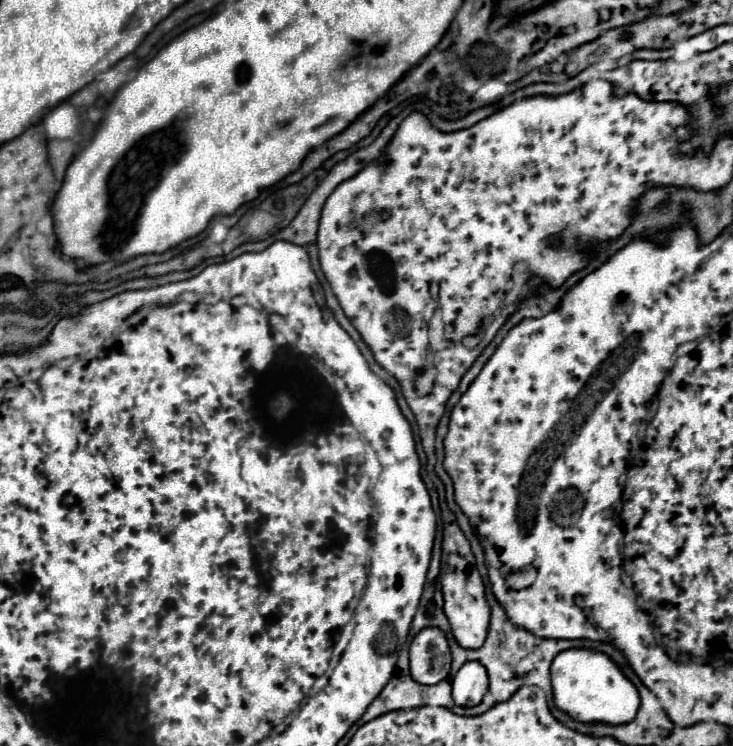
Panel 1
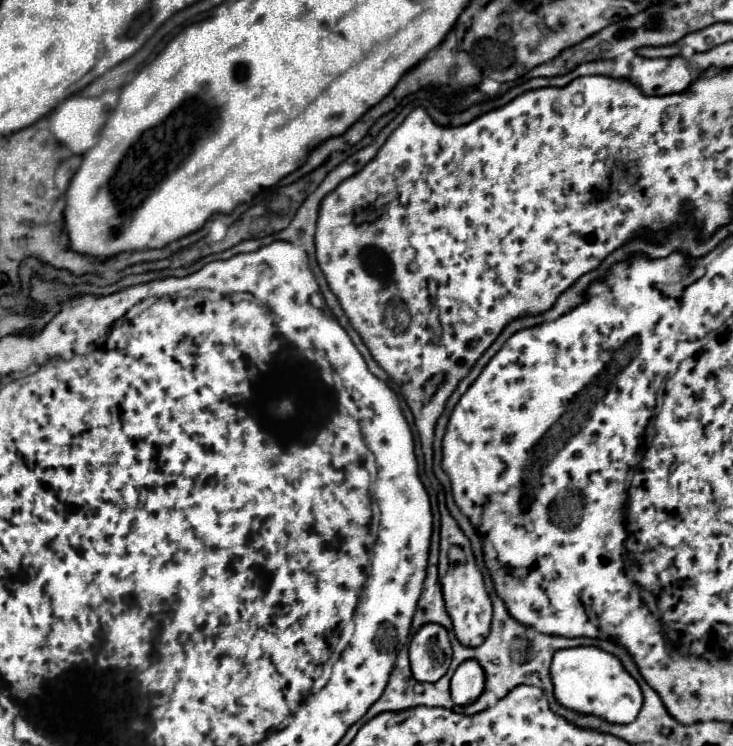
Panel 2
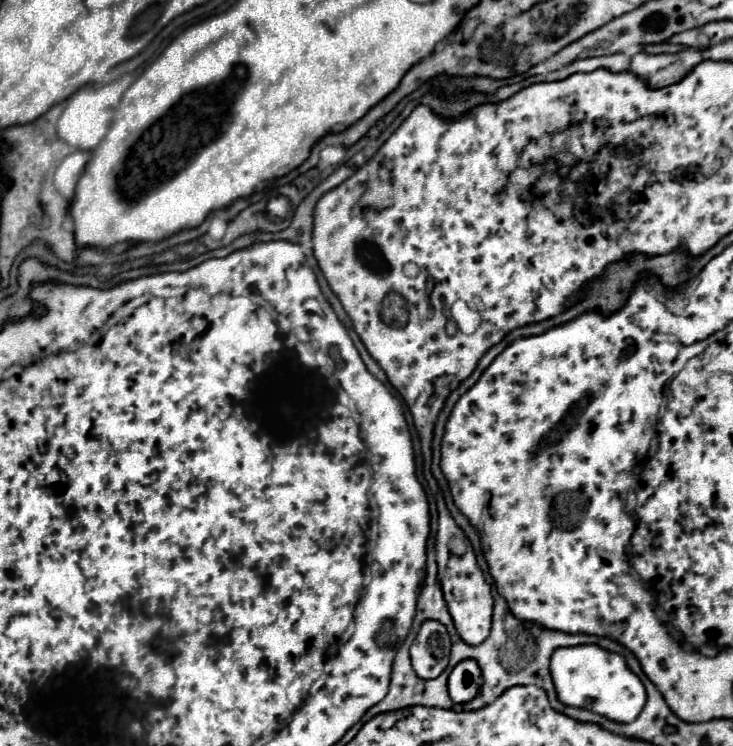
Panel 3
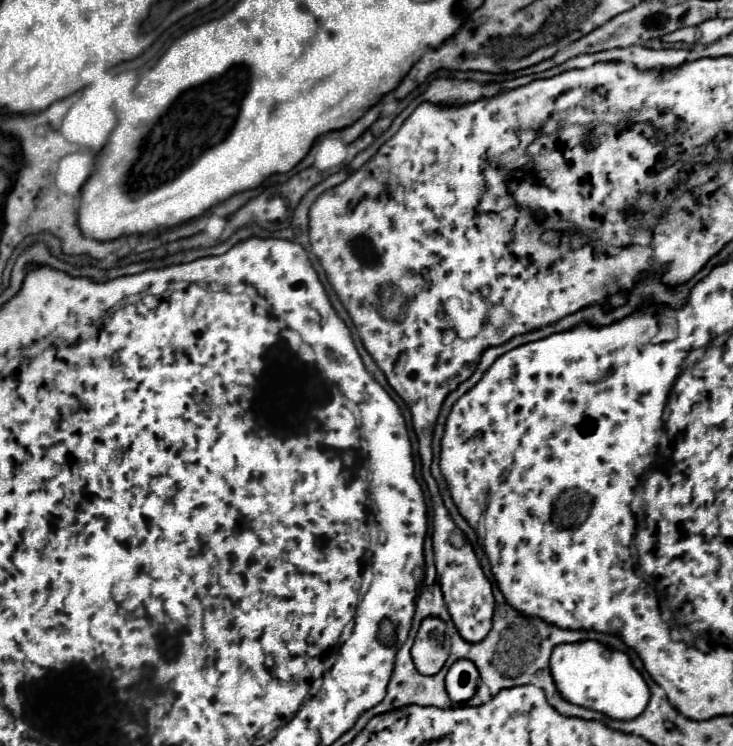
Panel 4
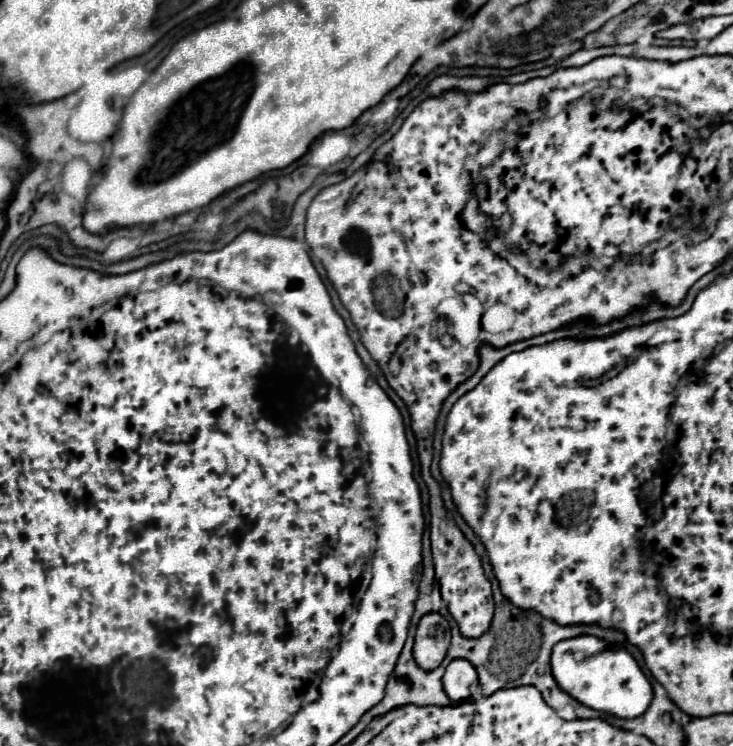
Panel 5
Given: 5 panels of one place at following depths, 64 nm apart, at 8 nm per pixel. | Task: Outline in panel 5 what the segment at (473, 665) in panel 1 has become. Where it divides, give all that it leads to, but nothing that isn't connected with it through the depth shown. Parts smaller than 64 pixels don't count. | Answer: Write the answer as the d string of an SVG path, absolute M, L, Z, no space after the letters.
M452 660L444 672L442 684L452 702L462 702L476 692L478 676L468 660Z

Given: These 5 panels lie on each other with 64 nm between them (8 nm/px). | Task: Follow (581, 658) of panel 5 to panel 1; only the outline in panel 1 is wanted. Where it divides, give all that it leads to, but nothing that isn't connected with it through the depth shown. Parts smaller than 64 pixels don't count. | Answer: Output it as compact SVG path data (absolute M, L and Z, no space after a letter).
M590 648L564 650L552 660L550 676L556 706L580 722L604 722L618 726L636 718L640 694L636 686L622 674L616 662L604 652Z

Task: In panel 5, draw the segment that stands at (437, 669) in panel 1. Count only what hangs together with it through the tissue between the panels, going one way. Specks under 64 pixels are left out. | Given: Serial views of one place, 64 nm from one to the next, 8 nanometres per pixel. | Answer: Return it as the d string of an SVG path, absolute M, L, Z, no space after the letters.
M430 612L418 622L414 638L414 658L422 670L434 670L450 646L450 626L444 616Z

